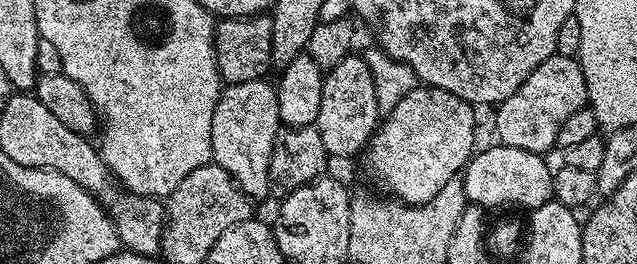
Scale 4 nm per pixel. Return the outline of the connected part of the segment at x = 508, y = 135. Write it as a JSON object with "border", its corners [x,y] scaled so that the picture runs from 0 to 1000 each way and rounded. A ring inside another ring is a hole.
{"border":[[[876,205],[856,220],[856,235],[849,235],[849,250],[843,250],[843,265],[837,265],[837,280],[830,280],[830,295],[824,295],[824,311],[776,413],[782,542],[812,568],[859,583],[871,561],[881,462],[887,462],[900,417],[912,417],[920,394],[918,280],[907,223]]]}

